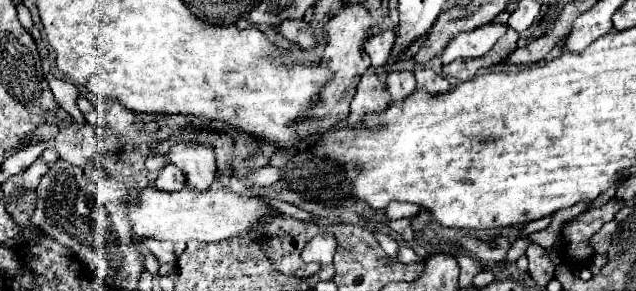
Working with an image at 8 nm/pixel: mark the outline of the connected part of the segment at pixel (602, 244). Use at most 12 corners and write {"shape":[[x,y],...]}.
{"shape":[[616,221],[608,223],[592,237],[594,253],[608,249]]}

